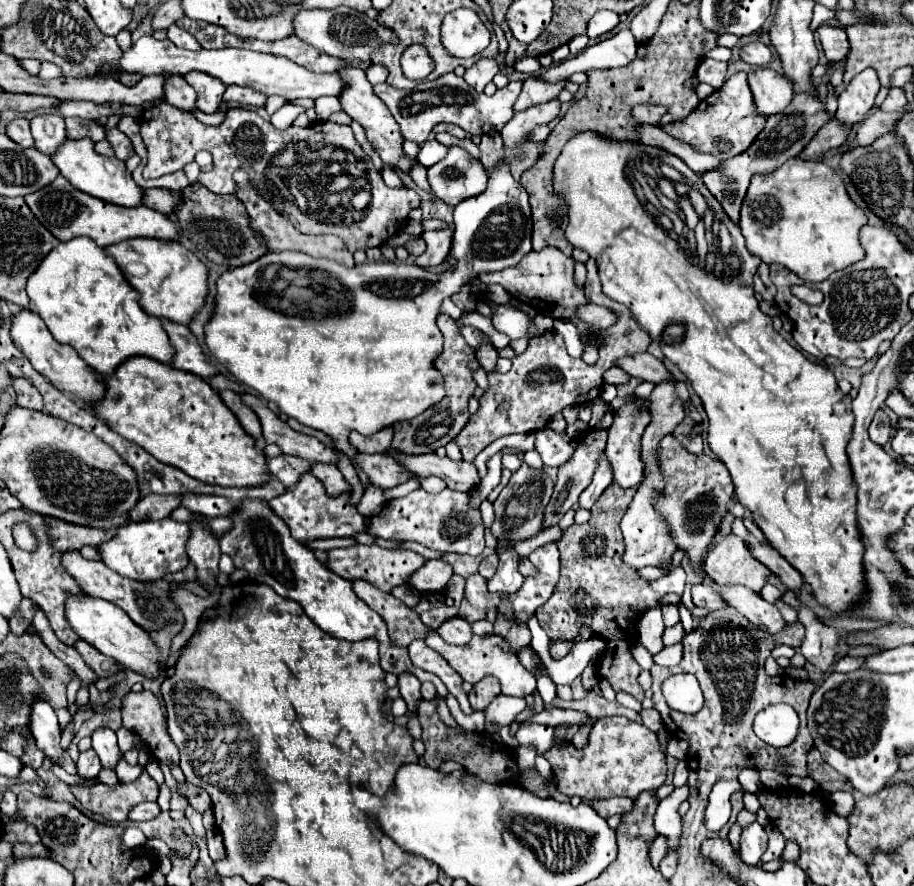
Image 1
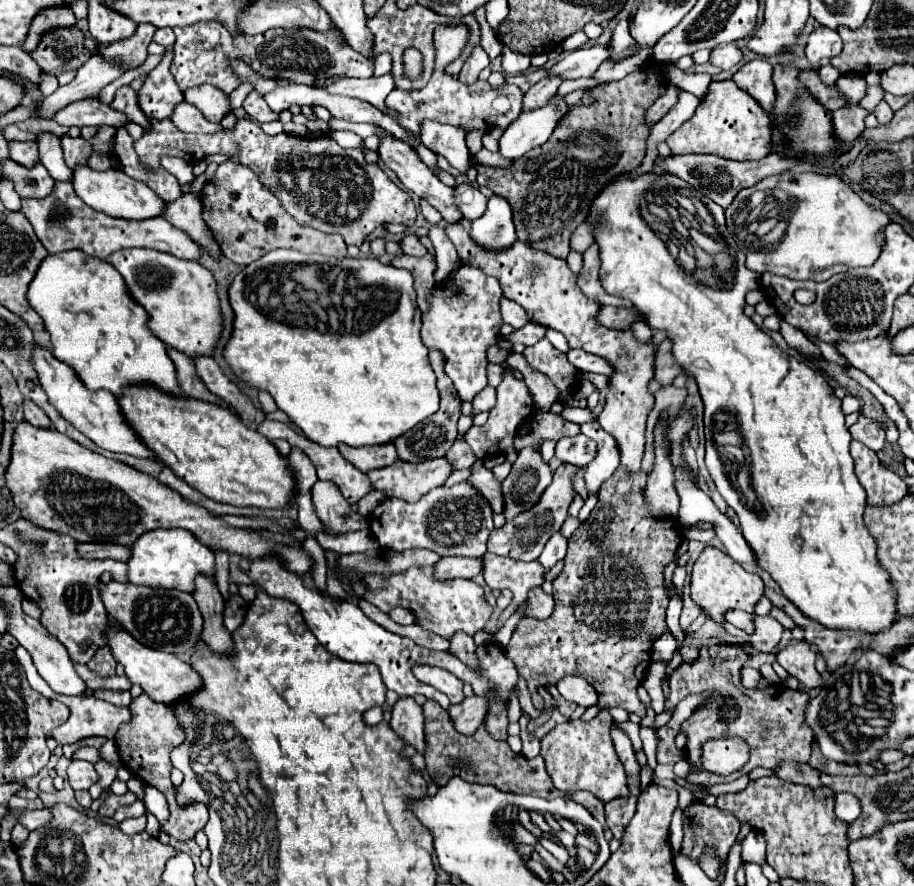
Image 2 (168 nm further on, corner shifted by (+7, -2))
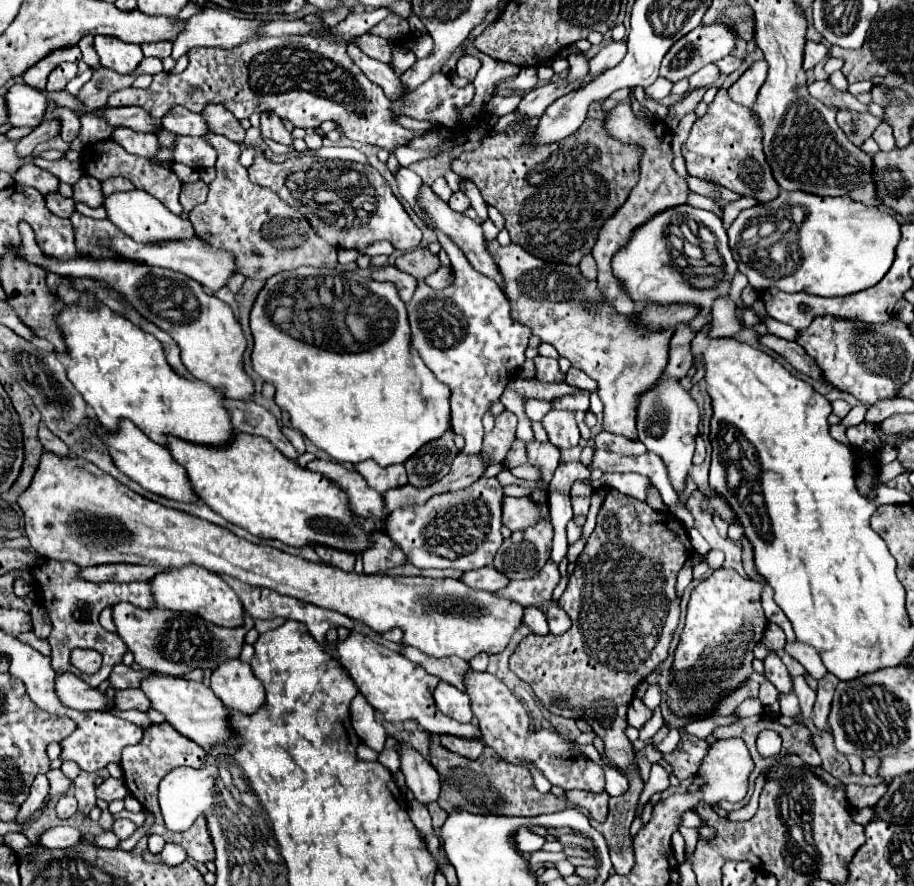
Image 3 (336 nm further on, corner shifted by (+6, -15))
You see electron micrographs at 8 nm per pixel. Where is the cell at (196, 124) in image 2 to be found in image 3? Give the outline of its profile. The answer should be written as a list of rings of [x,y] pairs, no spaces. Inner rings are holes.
[[[207,133],[209,143],[219,153],[215,165],[217,177],[209,185],[209,197],[203,205],[189,211],[189,221],[199,239],[213,247],[223,247],[235,253],[237,271],[251,279],[265,281],[279,271],[291,271],[303,265],[309,267],[335,267],[337,249],[323,241],[307,223],[307,217],[279,199],[271,189],[249,181],[247,169],[239,163],[241,147],[223,135]]]

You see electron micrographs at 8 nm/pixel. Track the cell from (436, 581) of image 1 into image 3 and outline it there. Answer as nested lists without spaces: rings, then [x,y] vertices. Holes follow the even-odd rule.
[[[481,567],[475,571],[467,571],[461,577],[463,583],[467,583],[473,589],[483,589],[483,591],[499,591],[503,587],[507,587],[507,577],[499,571],[495,571],[495,567]]]

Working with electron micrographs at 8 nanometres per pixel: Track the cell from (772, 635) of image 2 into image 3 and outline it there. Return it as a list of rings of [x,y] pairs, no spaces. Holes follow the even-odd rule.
[[[769,653],[765,659],[765,677],[777,687],[779,693],[791,693],[793,691],[793,679],[787,673],[783,661],[777,653]]]

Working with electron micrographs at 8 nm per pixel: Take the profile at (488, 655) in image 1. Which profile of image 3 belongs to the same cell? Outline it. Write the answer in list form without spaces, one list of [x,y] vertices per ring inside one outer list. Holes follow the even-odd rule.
[[[351,633],[345,641],[337,641],[337,647],[325,647],[329,655],[337,655],[341,665],[347,669],[363,697],[369,701],[369,705],[383,715],[389,723],[403,723],[403,721],[417,721],[419,727],[431,735],[455,735],[461,739],[481,739],[479,727],[471,723],[457,723],[455,719],[439,713],[435,701],[433,701],[433,689],[439,683],[437,677],[429,675],[423,667],[417,663],[411,663],[407,657],[383,647],[381,643]]]

